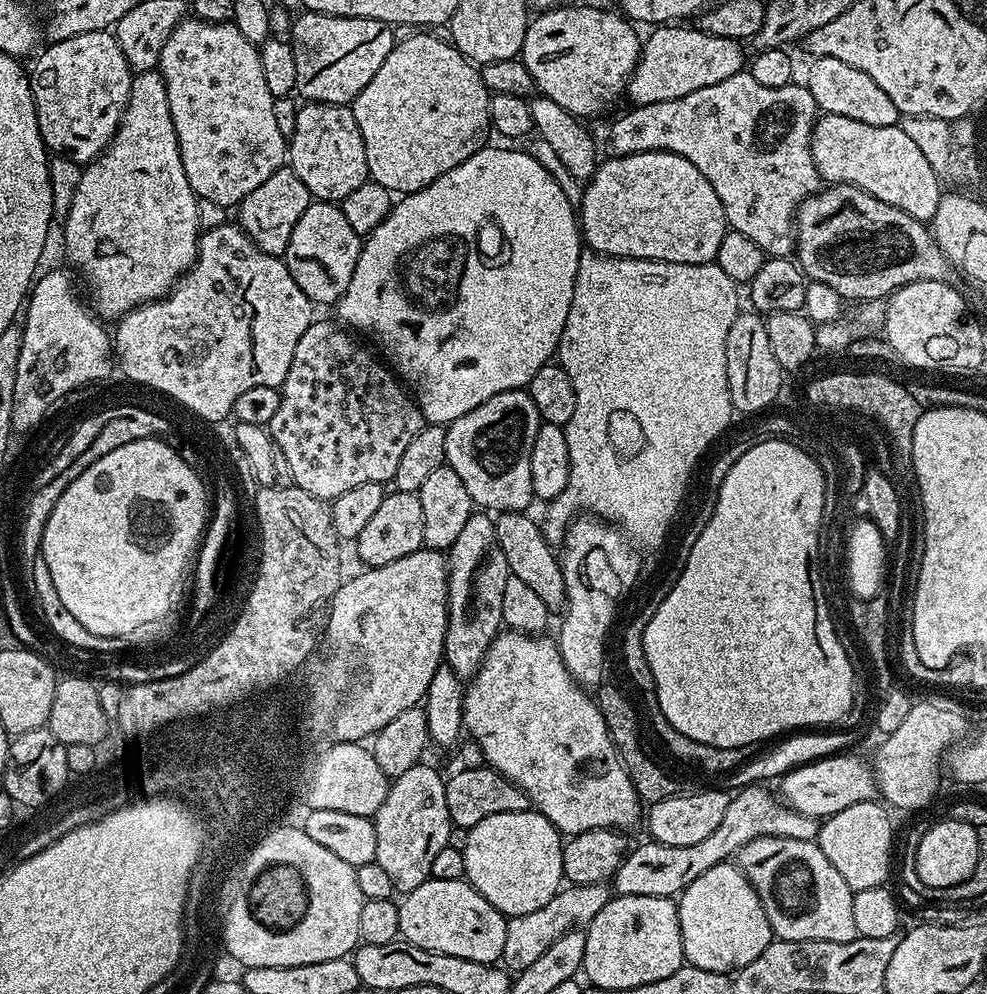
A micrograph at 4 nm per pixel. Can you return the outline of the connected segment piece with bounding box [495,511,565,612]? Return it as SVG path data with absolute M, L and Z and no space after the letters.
M527 511L501 512L495 517L498 546L502 546L502 554L506 554L509 573L522 578L522 582L526 582L526 586L530 586L530 590L542 598L550 612L558 612L565 602L564 575L557 555L553 554L553 547L544 537L543 527L537 521L535 524L528 515Z

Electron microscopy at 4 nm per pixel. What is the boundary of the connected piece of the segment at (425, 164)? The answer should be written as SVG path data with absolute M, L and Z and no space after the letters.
M424 30L417 32L420 32L417 36L408 36L401 44L400 41L393 43L390 54L386 54L386 62L382 62L382 66L378 66L378 74L374 74L374 78L370 78L370 82L366 82L364 89L359 92L350 105L366 146L366 166L369 177L393 194L417 192L430 186L430 182L434 182L434 178L442 178L442 174L446 174L446 170L454 170L454 166L466 162L466 158L479 152L481 148L485 147L487 140L484 139L487 138L488 132L490 136L490 110L488 109L490 93L482 82L480 68L465 58L447 39L439 40L436 36L427 36L424 33L427 31Z

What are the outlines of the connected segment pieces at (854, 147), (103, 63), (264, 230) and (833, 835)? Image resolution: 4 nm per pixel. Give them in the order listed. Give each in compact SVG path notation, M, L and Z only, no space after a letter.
M821 115L812 131L812 157L821 181L829 185L858 186L866 190L866 194L874 194L874 198L890 202L890 206L898 206L898 210L906 210L906 214L915 220L930 222L938 210L942 195L940 180L936 177L938 168L926 160L917 143L901 126L866 126L866 122L854 122L854 118Z
M108 30L78 34L74 38L57 40L47 46L49 48L44 53L41 51L35 57L36 65L30 68L38 130L42 134L44 146L49 153L70 159L81 166L90 164L108 147L112 135L120 124L130 98L130 86L134 73L126 62L126 54L122 54L122 46L118 46L115 35Z
M291 167L279 168L262 186L250 190L246 198L242 198L238 205L240 217L238 223L240 228L262 250L271 256L283 257L286 246L290 242L290 234L294 226L298 226L298 218L306 214L308 205L313 203L314 197L302 186L302 178L292 172Z
M876 800L858 802L854 806L846 806L846 810L838 810L838 814L827 817L821 823L818 833L818 843L822 854L830 858L830 866L842 874L842 882L846 882L849 890L870 890L882 888L889 883L888 871L892 868L892 820L888 817L889 809Z

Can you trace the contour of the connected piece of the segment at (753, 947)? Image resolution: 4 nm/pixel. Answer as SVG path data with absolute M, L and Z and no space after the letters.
M725 862L706 870L706 874L694 878L690 886L686 886L678 897L680 909L680 929L684 943L684 959L696 968L710 970L711 972L733 973L737 968L750 966L762 950L771 944L774 937L772 927L766 918L766 910L758 898L752 883L744 877L735 863Z

